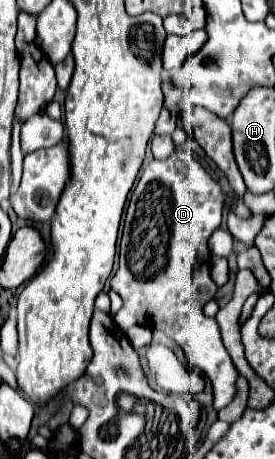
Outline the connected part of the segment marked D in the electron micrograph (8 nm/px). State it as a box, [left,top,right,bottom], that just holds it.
[111,151,251,409]

